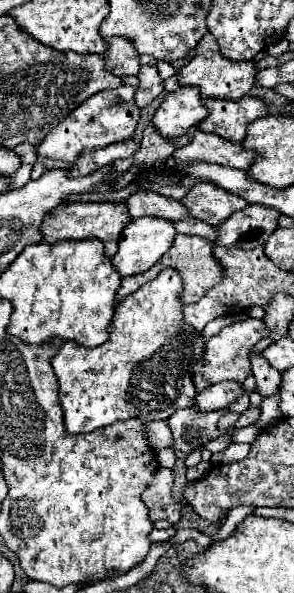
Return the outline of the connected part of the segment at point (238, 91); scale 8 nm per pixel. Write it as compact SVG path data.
M205 35L201 39L201 43L197 43L195 49L195 57L177 71L177 79L179 85L193 85L201 91L201 97L213 97L213 99L241 99L243 95L247 95L247 91L253 89L253 73L257 73L257 65L251 63L229 63L217 47L217 41L213 39L213 35Z

